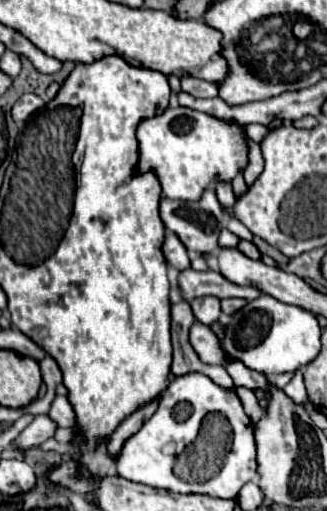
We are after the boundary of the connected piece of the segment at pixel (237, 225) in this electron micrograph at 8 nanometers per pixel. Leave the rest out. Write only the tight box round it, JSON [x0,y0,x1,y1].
[227,218,253,240]

